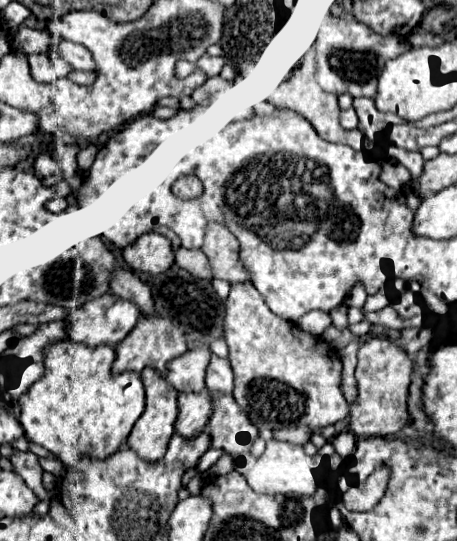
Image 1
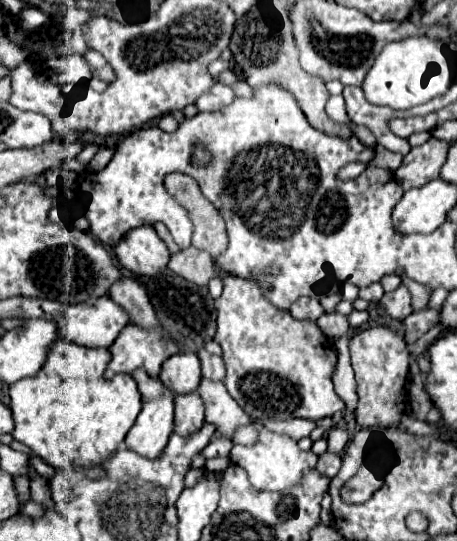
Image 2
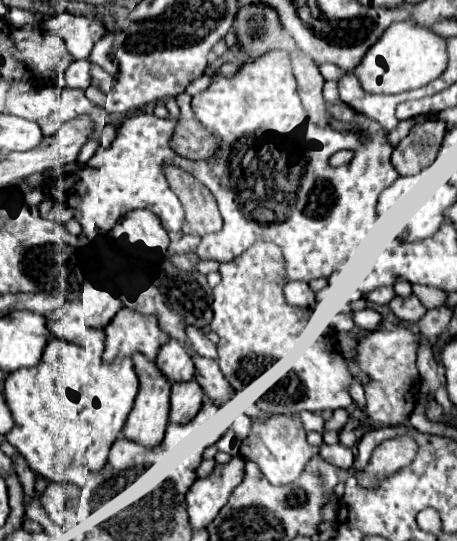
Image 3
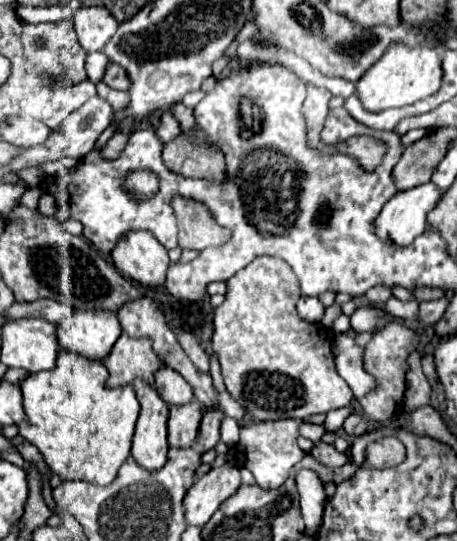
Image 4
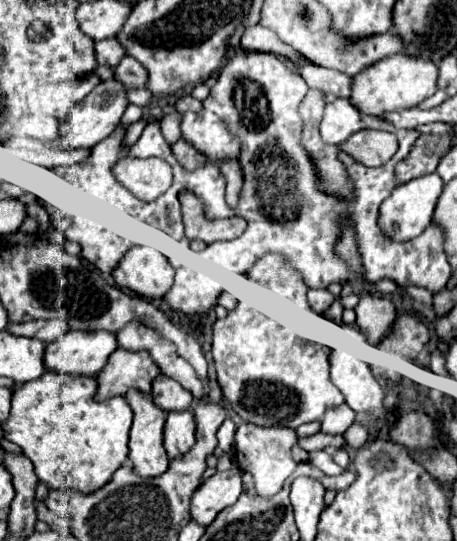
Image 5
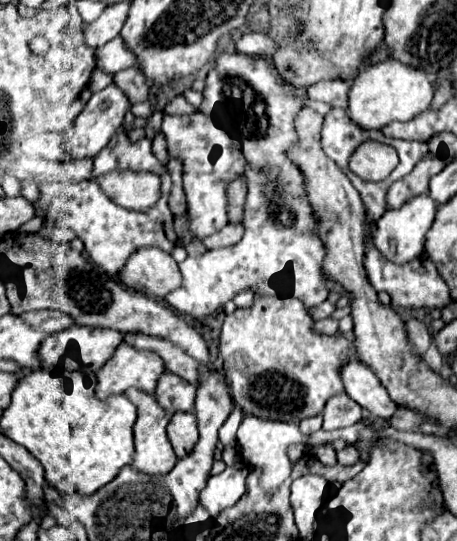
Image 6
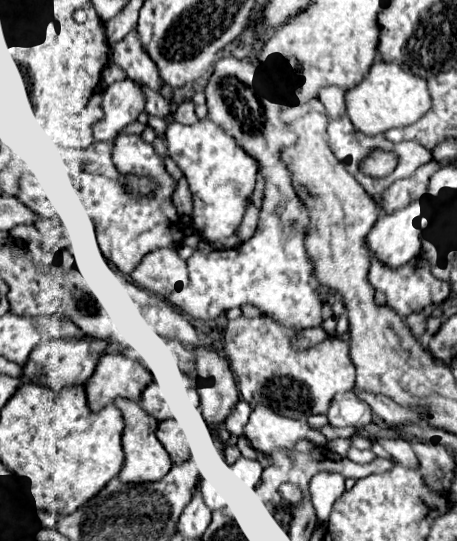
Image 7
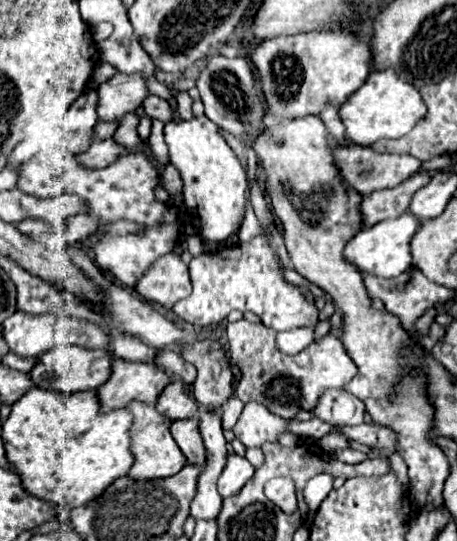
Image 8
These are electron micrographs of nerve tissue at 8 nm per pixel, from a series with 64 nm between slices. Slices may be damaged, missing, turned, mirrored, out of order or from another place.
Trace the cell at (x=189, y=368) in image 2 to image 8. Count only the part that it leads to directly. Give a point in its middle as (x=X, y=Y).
(x=174, y=402)

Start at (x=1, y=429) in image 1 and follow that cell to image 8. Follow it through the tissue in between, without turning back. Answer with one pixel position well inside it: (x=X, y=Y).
(x=12, y=384)

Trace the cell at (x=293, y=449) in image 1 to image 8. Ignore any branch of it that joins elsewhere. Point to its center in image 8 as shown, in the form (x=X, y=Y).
(x=256, y=425)

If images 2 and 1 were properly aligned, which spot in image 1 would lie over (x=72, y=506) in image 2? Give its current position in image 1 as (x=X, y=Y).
(x=80, y=508)

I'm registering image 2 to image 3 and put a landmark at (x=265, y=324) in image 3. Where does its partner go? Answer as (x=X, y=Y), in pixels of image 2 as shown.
(x=272, y=339)

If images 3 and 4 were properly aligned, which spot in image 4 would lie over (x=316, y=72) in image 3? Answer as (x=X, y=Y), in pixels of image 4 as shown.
(x=324, y=88)

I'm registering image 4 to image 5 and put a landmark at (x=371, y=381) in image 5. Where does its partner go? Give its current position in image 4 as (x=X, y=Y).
(x=373, y=375)

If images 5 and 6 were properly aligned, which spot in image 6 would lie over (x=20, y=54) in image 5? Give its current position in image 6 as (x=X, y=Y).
(x=19, y=69)

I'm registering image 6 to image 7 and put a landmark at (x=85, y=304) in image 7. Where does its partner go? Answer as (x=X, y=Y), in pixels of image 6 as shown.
(x=92, y=300)

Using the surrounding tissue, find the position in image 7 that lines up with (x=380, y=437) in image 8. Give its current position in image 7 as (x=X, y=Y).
(x=389, y=437)

